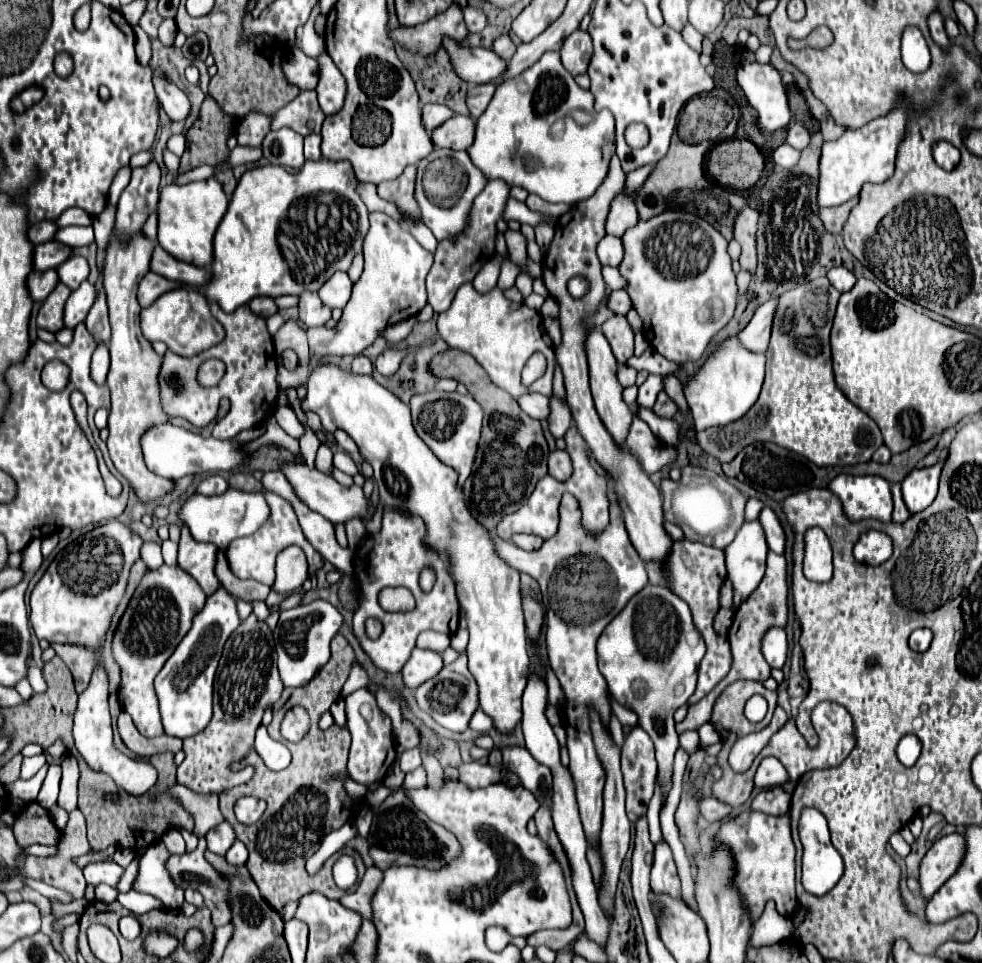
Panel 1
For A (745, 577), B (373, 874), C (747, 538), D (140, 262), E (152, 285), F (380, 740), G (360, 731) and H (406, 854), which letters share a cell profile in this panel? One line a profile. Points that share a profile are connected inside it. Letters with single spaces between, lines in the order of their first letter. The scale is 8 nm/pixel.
A C
B
D
E
F G
H

